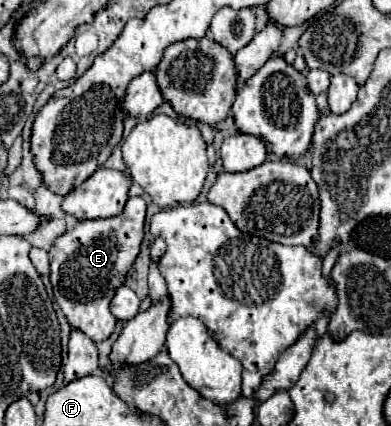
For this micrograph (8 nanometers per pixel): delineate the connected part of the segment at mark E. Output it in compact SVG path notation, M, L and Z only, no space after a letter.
M141 196L129 198L125 210L113 218L105 220L83 220L77 222L71 230L61 234L51 250L51 286L59 308L73 328L79 328L93 342L103 342L115 332L115 316L109 310L109 304L119 286L125 284L135 256L145 234L145 210L147 204Z

